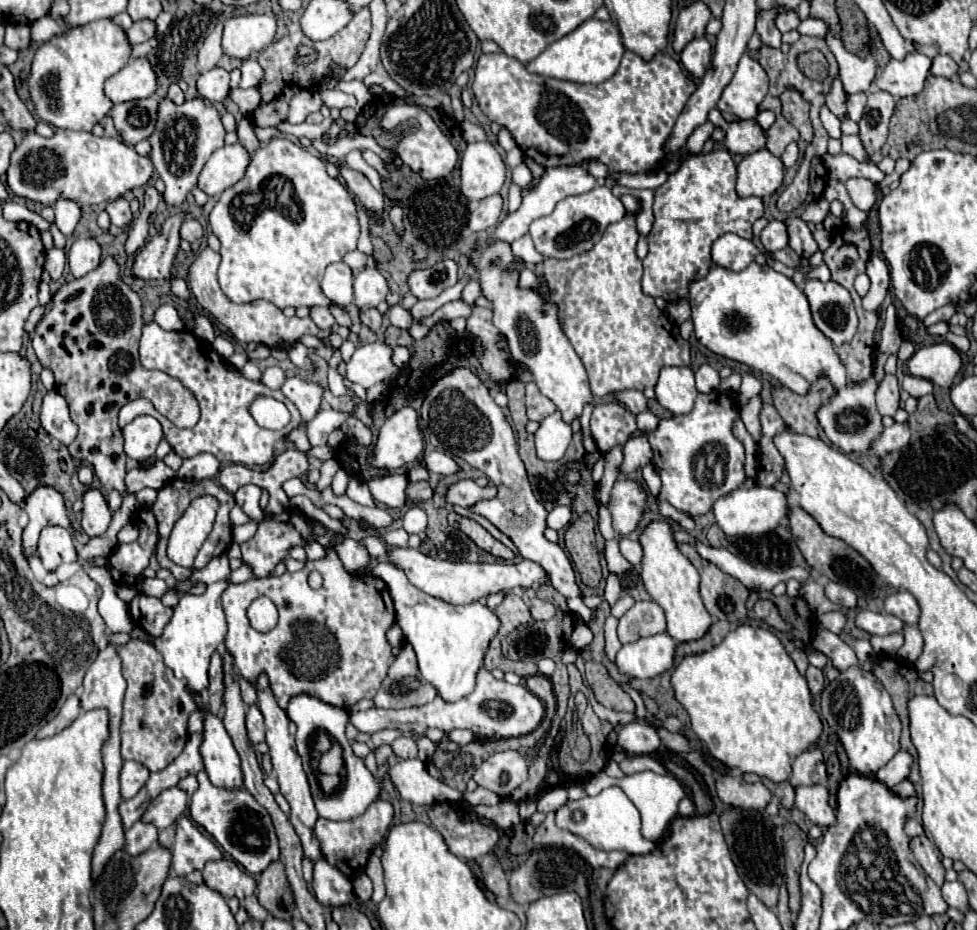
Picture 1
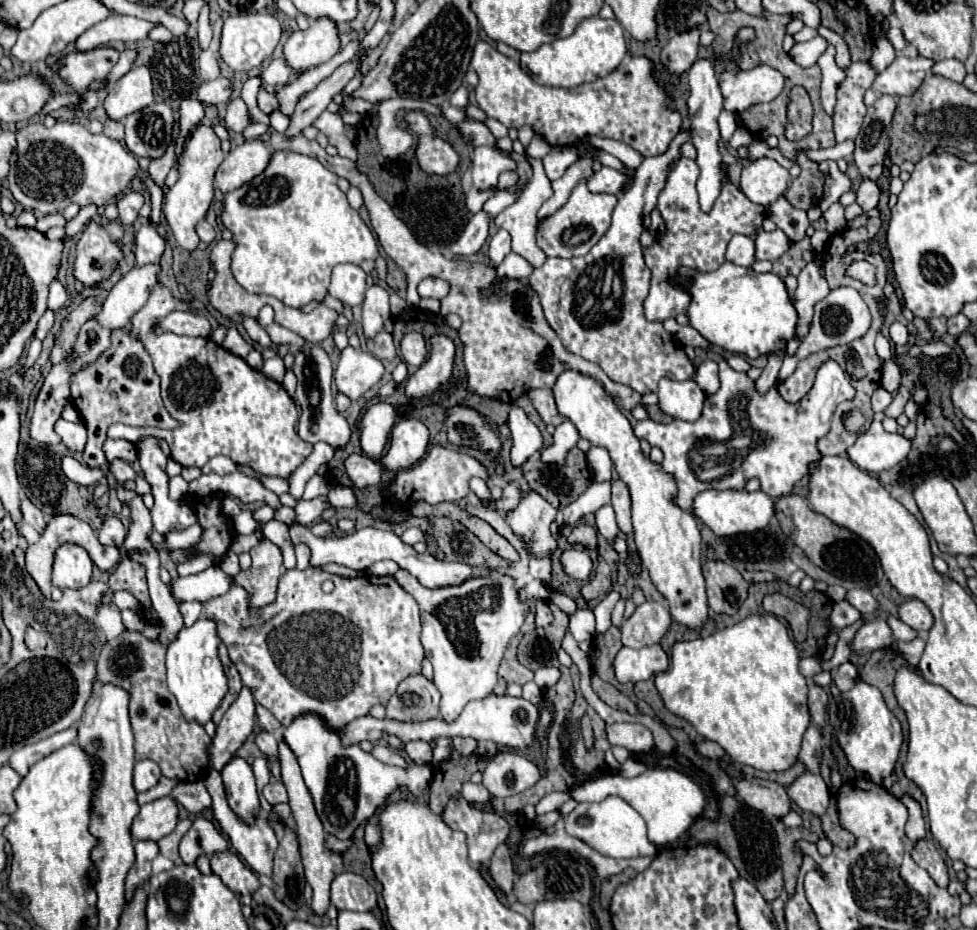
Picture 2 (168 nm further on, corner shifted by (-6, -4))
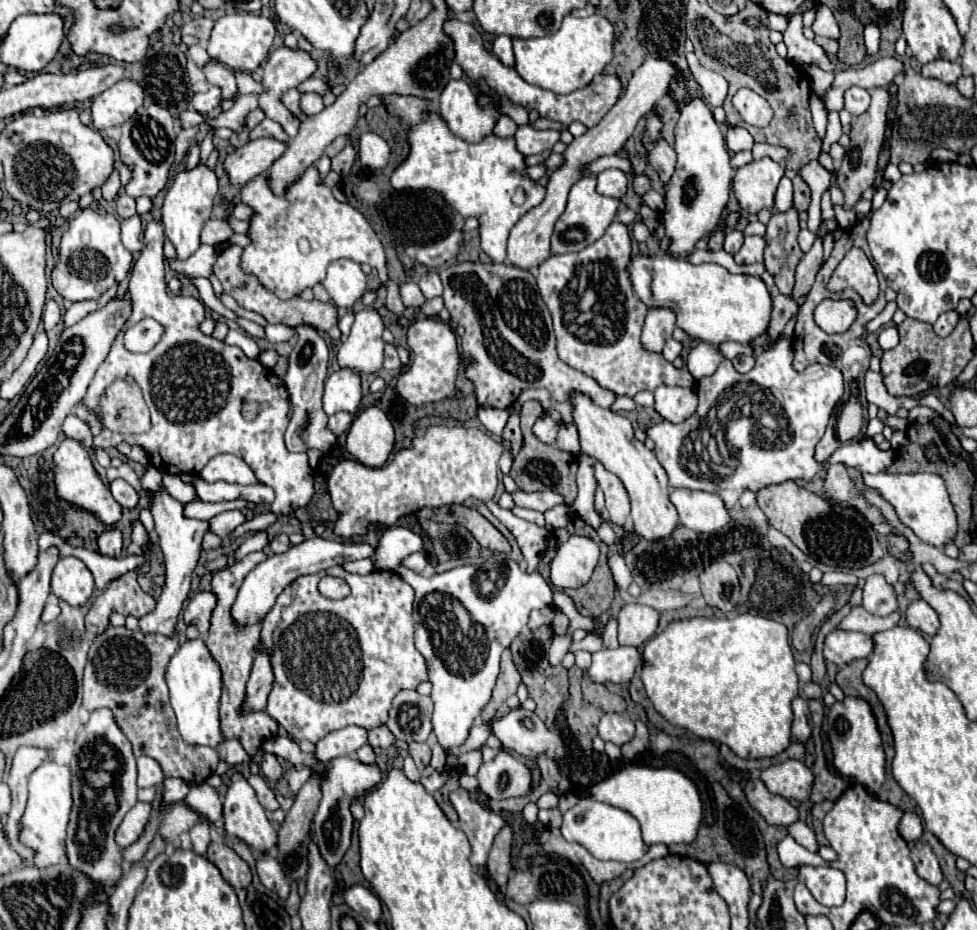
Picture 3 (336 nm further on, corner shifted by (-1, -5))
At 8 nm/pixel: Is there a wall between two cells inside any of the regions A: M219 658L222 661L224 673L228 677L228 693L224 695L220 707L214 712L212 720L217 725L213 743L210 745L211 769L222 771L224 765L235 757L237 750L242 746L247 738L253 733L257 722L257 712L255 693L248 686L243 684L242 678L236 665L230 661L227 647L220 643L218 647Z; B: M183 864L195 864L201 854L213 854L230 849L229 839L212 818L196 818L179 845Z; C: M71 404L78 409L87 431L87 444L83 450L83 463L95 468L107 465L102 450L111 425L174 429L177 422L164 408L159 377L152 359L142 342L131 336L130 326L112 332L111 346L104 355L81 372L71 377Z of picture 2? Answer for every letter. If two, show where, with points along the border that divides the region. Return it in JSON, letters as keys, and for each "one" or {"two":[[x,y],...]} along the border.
{"A":{"two":[[245,685],[224,712],[217,725]]},"B":"one","C":"one"}

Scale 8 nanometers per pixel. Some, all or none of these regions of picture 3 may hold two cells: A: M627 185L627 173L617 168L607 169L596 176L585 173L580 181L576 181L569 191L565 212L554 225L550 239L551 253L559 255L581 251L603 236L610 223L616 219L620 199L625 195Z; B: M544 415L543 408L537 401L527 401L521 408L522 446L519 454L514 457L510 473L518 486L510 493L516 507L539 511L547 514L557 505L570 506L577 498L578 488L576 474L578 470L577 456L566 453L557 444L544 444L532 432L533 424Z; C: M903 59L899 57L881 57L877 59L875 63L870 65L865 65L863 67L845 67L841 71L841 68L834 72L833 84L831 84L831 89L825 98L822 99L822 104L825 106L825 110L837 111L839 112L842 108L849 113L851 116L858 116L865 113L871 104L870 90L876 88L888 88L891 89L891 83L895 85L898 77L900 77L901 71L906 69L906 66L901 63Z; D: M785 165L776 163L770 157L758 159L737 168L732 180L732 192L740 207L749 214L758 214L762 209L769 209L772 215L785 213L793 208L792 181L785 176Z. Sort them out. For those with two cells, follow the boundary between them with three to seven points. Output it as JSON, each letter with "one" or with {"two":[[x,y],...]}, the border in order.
{"A":{"two":[[596,176],[595,189],[601,194],[613,196],[619,200]]},"B":{"two":[[518,488],[525,491],[553,490],[562,496],[564,503]]},"C":{"two":[[869,90],[858,85],[849,87],[843,94],[844,107]]},"D":{"two":[[784,176],[776,186],[770,209]]}}

